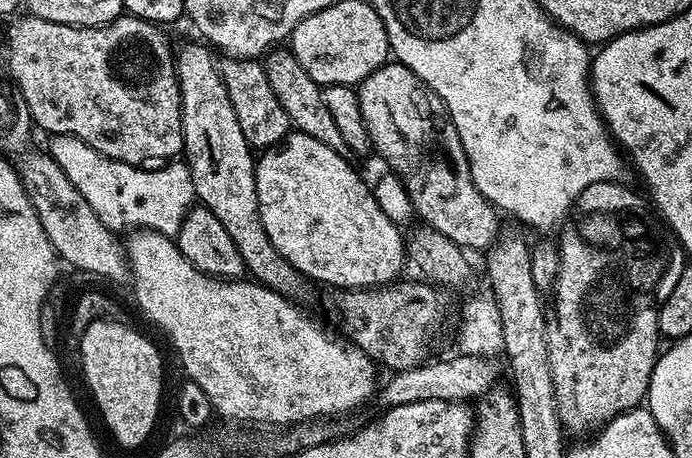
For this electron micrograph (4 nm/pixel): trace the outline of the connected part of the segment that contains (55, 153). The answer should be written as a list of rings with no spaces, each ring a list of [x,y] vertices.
[[[52,134],[47,139],[47,154],[63,172],[63,179],[84,196],[91,208],[105,217],[121,216],[132,226],[150,228],[163,236],[175,237],[179,233],[184,213],[194,200],[192,172],[187,163],[168,162],[163,166],[127,164],[124,160],[107,156],[80,136]]]

